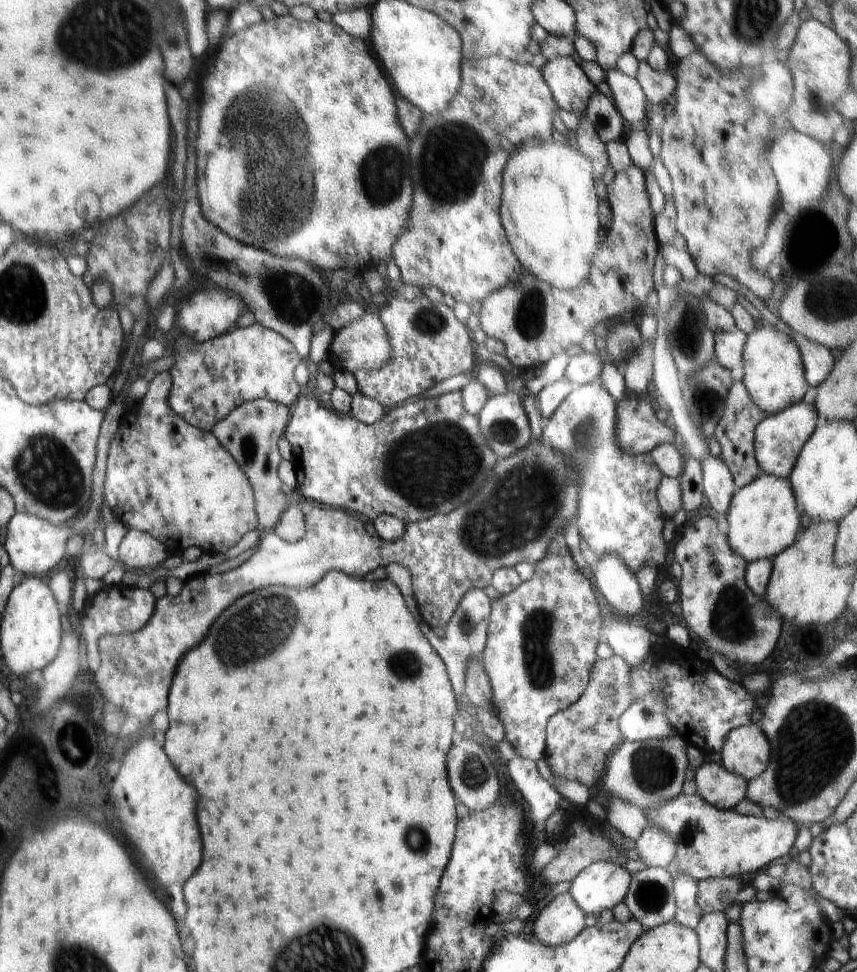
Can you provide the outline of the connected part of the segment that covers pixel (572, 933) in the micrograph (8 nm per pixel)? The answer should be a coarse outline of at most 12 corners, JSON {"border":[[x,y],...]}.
{"border":[[570,893],[532,914],[523,936],[557,947],[590,921]]}

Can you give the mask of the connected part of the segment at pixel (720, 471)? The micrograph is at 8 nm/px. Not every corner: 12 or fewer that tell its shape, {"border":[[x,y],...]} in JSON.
{"border":[[722,457],[701,462],[708,512],[721,520],[737,490]]}

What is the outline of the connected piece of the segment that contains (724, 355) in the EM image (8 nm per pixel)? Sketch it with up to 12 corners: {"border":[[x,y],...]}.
{"border":[[740,329],[714,335],[715,359],[740,373],[747,335]]}

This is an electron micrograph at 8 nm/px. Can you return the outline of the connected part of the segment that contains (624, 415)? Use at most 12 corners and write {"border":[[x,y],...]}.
{"border":[[646,400],[616,401],[615,445],[628,456],[676,442]]}

